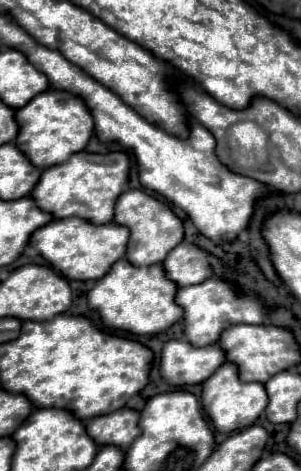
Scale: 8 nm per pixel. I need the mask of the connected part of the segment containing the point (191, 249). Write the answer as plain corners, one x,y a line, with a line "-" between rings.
189,242
175,246
165,258
163,266
167,276
173,282
177,282
177,286
201,284
203,280
213,276
213,270
209,264
209,252

